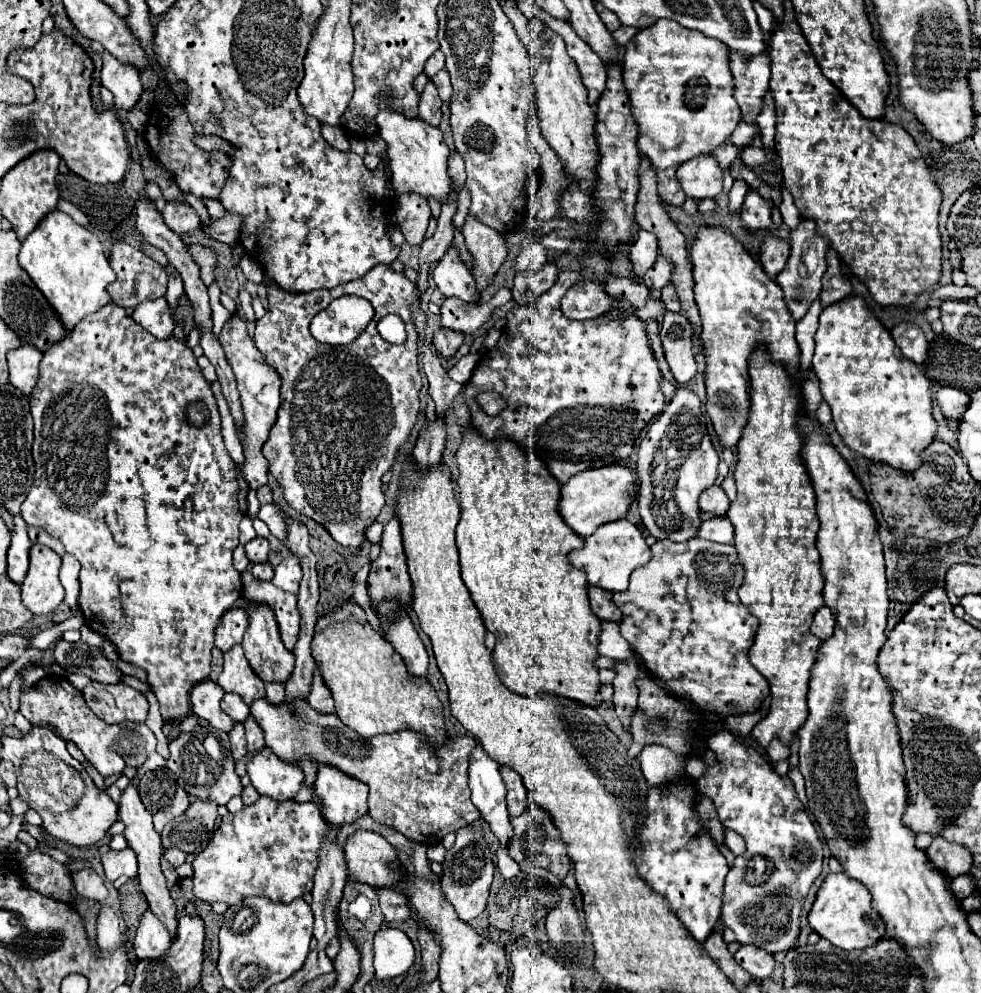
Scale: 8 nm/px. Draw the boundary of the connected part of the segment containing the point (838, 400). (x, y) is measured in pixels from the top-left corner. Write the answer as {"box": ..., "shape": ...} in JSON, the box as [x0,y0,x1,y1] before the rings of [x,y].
{"box":[812,298,938,472],"shape":[[[844,298],[838,304],[822,310],[812,364],[820,380],[822,398],[830,404],[836,430],[850,450],[862,454],[872,462],[888,464],[904,472],[914,472],[916,468],[920,468],[920,456],[924,448],[932,444],[938,430],[936,420],[932,418],[930,380],[924,376],[918,364],[902,356],[902,352],[892,342],[890,332],[872,316],[862,298]]]}

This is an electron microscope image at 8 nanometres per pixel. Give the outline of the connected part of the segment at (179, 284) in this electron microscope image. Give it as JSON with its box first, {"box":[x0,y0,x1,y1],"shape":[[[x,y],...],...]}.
{"box":[166,276,184,312],"shape":[[[181,276],[170,277],[166,291],[166,300],[168,300],[168,306],[170,306],[172,312],[178,308],[178,300],[180,300],[182,294],[184,294],[184,286]]]}

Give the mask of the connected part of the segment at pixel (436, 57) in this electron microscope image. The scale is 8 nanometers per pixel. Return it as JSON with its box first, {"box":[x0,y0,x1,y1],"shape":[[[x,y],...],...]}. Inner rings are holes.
{"box":[424,50,444,78],"shape":[[[438,50],[432,54],[432,58],[426,62],[426,68],[424,68],[424,74],[428,74],[430,78],[436,76],[436,72],[444,70],[444,54]]]}

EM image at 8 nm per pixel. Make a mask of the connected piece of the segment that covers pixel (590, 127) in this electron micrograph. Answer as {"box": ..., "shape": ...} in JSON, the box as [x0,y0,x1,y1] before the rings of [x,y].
{"box":[532,28,598,178],"shape":[[[544,28],[540,34],[542,48],[536,56],[532,56],[534,64],[534,86],[536,86],[536,106],[540,118],[540,130],[546,142],[562,160],[566,172],[576,178],[594,178],[594,168],[598,164],[598,148],[594,140],[594,110],[588,106],[586,88],[580,80],[580,72],[576,72],[576,62],[568,56],[564,38],[552,28]]]}

